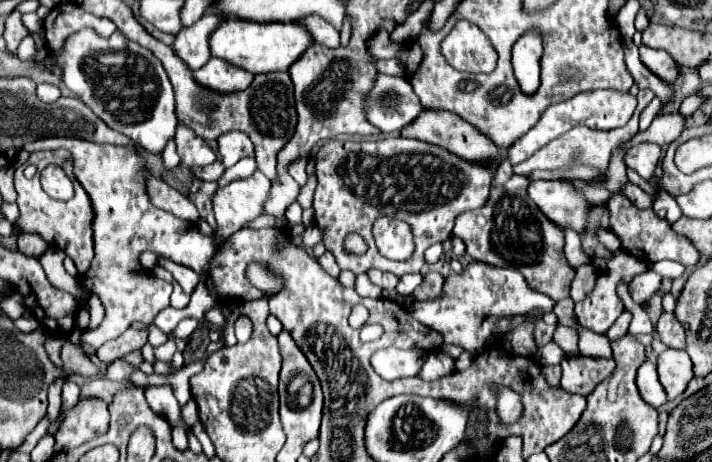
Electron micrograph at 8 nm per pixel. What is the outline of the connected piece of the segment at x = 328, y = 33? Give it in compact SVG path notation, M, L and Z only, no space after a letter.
M309 15L303 21L307 25L307 29L311 29L311 35L315 37L315 43L327 45L327 47L339 47L339 31L325 21L321 15Z

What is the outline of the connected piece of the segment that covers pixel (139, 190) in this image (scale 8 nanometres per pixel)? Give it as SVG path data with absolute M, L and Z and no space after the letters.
M43 137L34 140L33 143L27 142L23 150L28 152L43 151L43 149L67 149L73 157L73 175L77 177L77 181L83 185L83 189L89 193L93 209L95 209L95 221L93 221L93 239L95 239L95 259L89 267L89 271L85 273L85 277L81 277L81 285L85 291L97 295L105 307L105 317L101 325L94 330L87 330L83 333L81 340L83 345L98 349L105 341L119 337L125 329L129 329L133 323L143 323L143 325L151 325L155 315L159 311L163 311L165 307L169 307L169 295L173 291L173 285L161 281L159 277L155 277L153 273L145 271L139 263L139 255L143 251L155 251L155 253L168 257L177 264L190 267L197 273L205 273L207 271L207 261L211 257L211 253L215 253L217 245L213 241L213 237L203 235L195 223L185 221L175 217L169 211L163 211L159 207L155 207L147 195L147 159L135 149L127 147L127 145L109 145L109 143L93 143L87 139L79 139L79 137Z

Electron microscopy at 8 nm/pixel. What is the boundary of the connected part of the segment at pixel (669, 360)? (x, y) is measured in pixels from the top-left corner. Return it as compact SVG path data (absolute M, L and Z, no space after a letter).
M665 349L659 355L657 371L669 399L681 395L687 389L687 383L693 379L693 363L685 349Z

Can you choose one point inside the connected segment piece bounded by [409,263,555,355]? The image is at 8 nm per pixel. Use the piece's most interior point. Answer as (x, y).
(473, 301)

